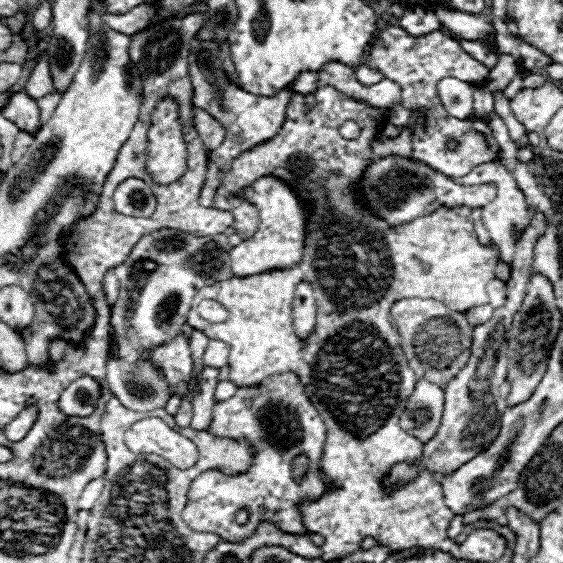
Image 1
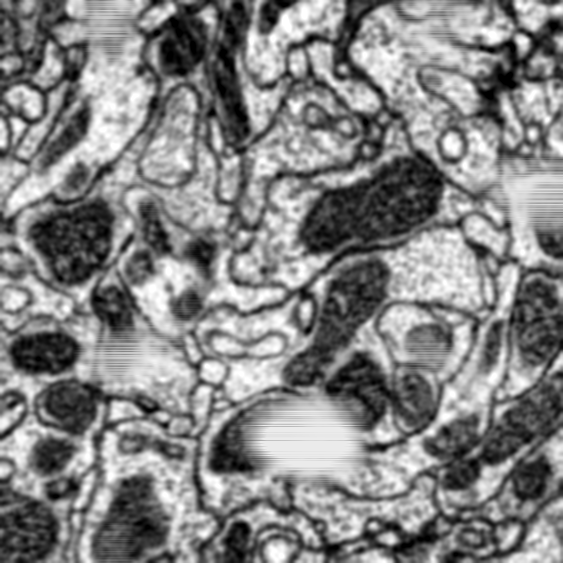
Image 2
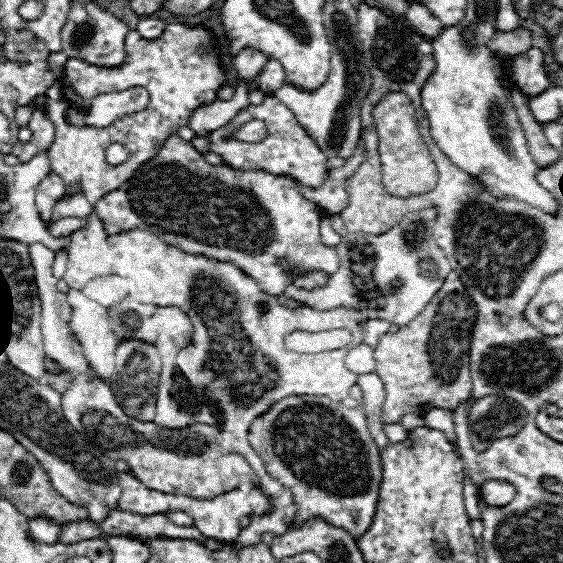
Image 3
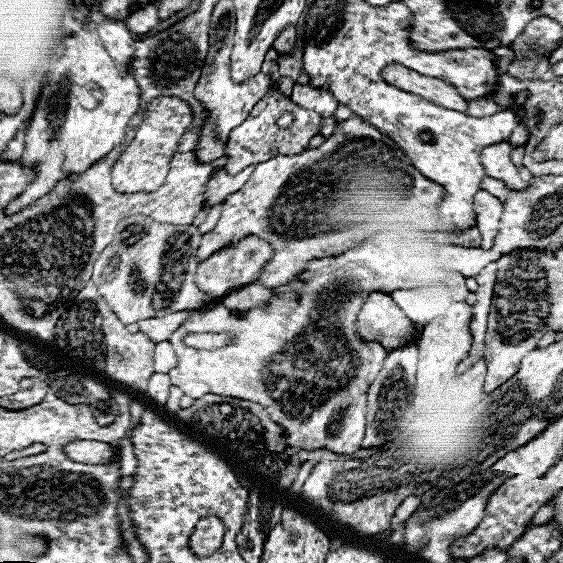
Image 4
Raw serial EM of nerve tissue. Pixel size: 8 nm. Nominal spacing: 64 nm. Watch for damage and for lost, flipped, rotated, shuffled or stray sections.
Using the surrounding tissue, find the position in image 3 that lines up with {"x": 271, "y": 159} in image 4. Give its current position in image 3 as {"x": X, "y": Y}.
{"x": 270, "y": 169}

